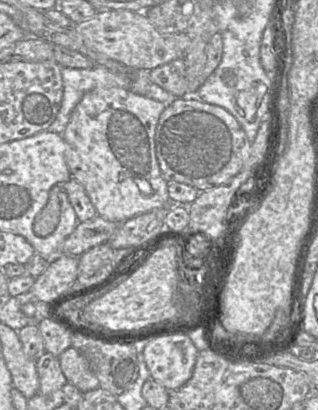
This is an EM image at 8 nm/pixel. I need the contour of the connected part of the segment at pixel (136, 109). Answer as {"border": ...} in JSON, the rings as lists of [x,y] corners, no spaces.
{"border":[[[96,88],[84,94],[71,113],[62,134],[66,143],[65,160],[71,176],[83,186],[97,215],[114,223],[123,223],[171,202],[156,157],[155,132],[161,113],[168,104],[129,90]]]}

